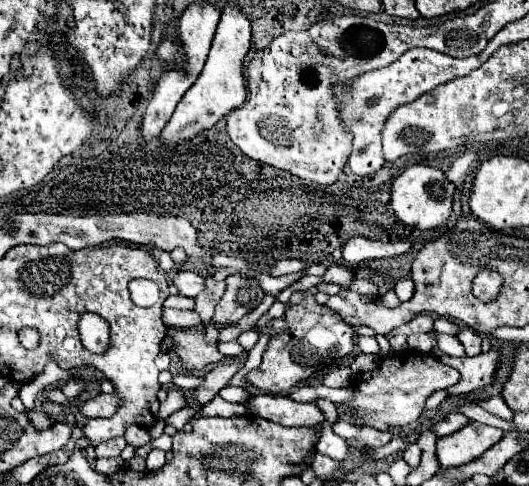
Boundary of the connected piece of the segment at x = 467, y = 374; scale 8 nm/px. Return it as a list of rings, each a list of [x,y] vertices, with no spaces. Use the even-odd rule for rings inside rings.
[[[490,349],[488,353],[480,353],[478,357],[460,357],[460,359],[450,359],[448,355],[434,351],[434,357],[446,365],[452,365],[460,371],[460,381],[450,387],[452,395],[468,395],[476,393],[482,387],[488,387],[496,379],[496,369],[500,363],[500,353]]]

